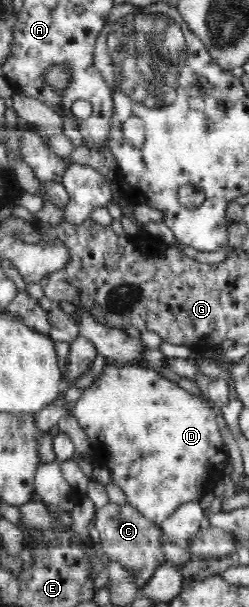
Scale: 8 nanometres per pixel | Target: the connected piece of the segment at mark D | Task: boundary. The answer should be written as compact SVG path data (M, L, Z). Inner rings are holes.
M107 360L106 367L74 404L72 414L88 435L94 455L104 458L96 466L106 466L112 482L124 491L127 502L159 527L178 506L199 502L221 478L223 464L229 458L215 413L207 408L206 402L142 364L119 365Z

